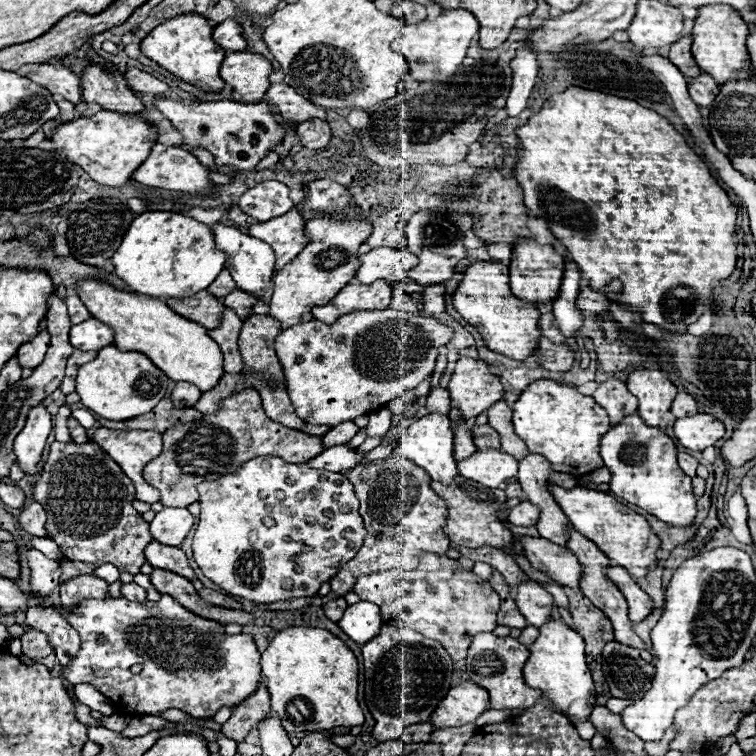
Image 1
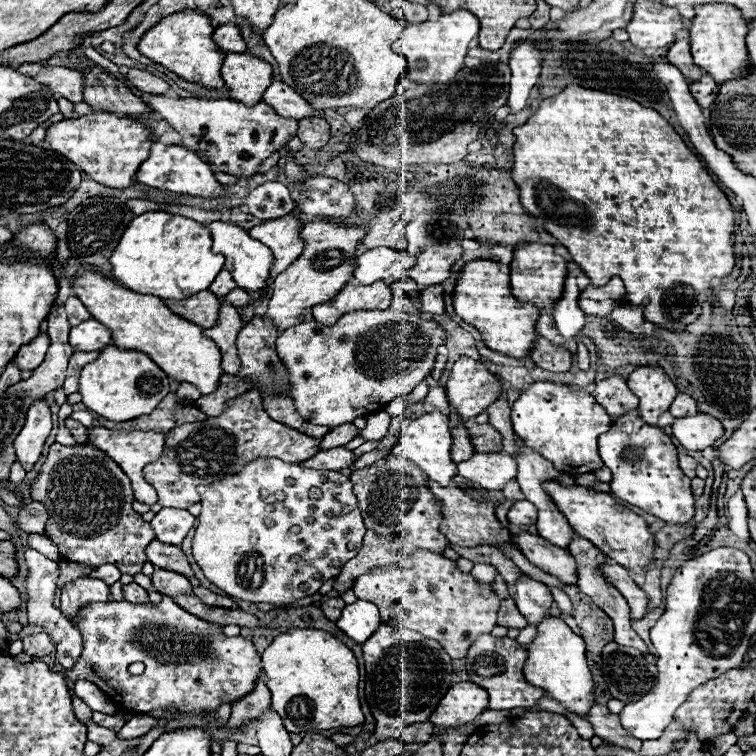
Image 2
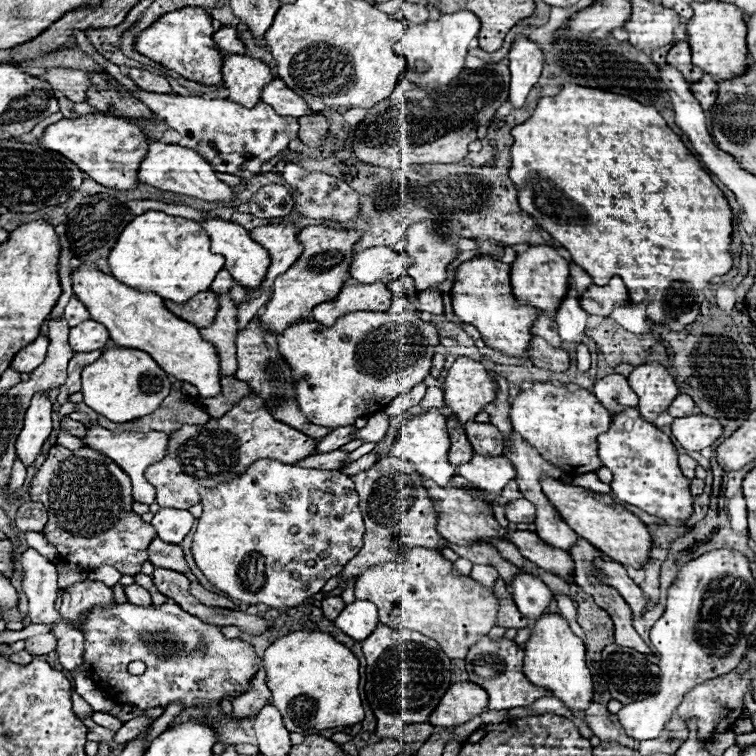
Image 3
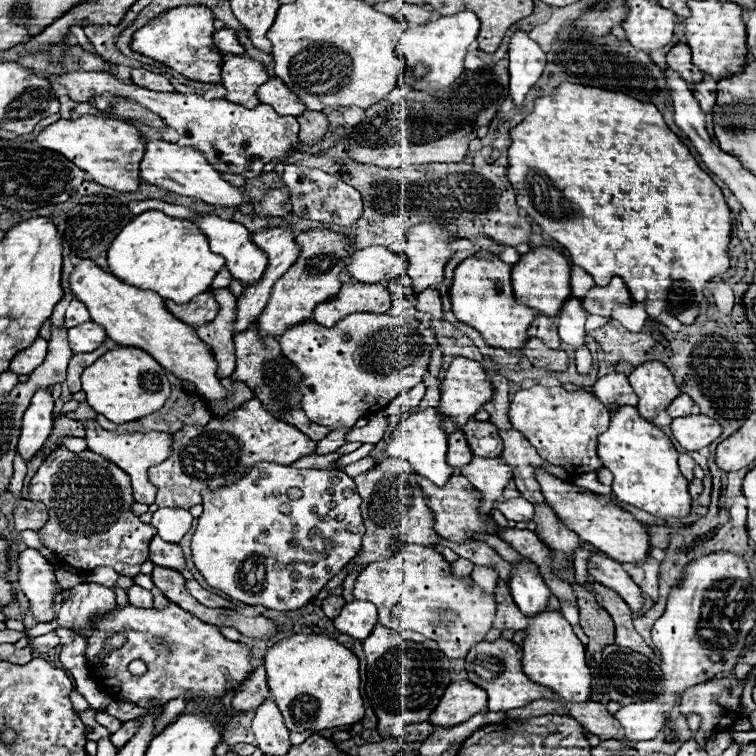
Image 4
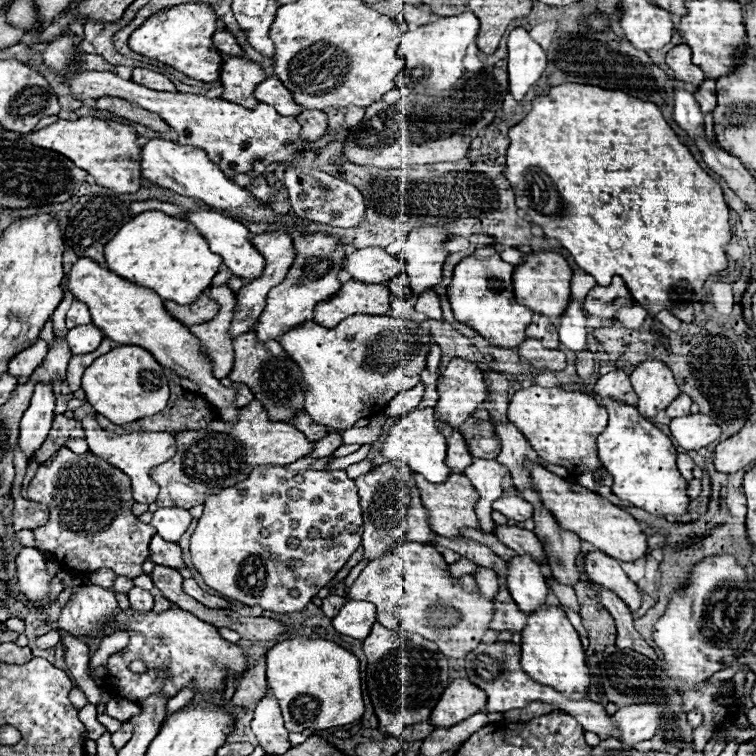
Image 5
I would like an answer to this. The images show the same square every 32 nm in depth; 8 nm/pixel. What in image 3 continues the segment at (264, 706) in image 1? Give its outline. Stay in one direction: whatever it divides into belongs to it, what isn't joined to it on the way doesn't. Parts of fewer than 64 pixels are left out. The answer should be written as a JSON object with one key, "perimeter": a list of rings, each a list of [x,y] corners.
{"perimeter":[[[260,668],[254,678],[248,684],[248,690],[238,694],[232,700],[234,712],[232,718],[244,718],[244,716],[254,716],[256,710],[260,710],[266,702],[270,700],[270,690],[266,686],[266,672],[264,668]]]}

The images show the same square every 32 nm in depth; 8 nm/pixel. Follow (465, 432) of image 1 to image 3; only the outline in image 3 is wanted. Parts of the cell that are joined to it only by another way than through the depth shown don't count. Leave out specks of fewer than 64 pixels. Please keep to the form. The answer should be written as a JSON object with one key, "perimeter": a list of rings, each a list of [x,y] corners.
{"perimeter":[[[454,416],[448,418],[448,430],[450,430],[450,452],[448,462],[454,466],[460,466],[472,458],[472,446],[468,444],[468,438],[464,436],[464,428],[456,424]]]}

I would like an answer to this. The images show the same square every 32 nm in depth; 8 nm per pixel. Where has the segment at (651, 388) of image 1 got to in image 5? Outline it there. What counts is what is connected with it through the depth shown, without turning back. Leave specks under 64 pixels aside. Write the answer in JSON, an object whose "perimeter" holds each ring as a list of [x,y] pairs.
{"perimeter":[[[644,360],[630,374],[634,392],[638,394],[638,410],[642,416],[652,418],[664,410],[674,398],[680,396],[680,388],[674,382],[672,370],[660,360]]]}

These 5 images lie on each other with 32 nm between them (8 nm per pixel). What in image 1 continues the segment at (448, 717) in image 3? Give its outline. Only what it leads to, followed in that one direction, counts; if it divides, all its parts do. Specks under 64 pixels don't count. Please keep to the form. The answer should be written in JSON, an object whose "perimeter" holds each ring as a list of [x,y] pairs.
{"perimeter":[[[460,682],[448,690],[430,722],[436,728],[464,726],[472,724],[484,710],[488,710],[488,692],[474,682]]]}

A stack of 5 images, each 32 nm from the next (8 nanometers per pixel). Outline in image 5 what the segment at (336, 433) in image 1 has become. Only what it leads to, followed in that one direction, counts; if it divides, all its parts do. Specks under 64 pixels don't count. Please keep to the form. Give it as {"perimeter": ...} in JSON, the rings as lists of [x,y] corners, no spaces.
{"perimeter":[[[330,432],[326,438],[322,438],[314,444],[314,450],[308,454],[308,458],[330,456],[338,446],[340,446],[340,436],[336,436],[336,432]]]}

